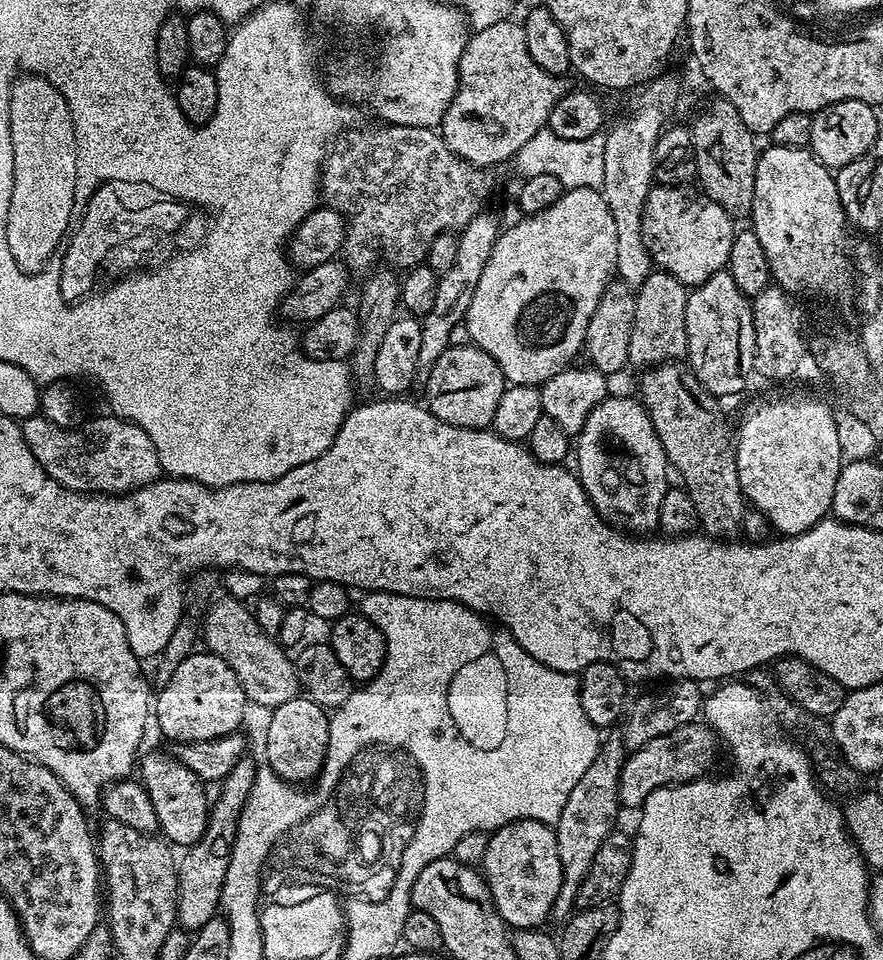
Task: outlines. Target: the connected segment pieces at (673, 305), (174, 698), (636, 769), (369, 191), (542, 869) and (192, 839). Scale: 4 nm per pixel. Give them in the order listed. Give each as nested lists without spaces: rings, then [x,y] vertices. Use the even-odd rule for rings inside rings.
[[[654,270],[640,288],[635,289],[634,330],[630,330],[629,365],[647,370],[658,364],[680,362],[687,357],[686,302],[689,289],[668,272]]]
[[[196,650],[193,651],[192,655],[185,658],[185,660],[180,663],[178,666],[178,670],[174,670],[174,674],[168,681],[163,684],[163,686],[159,689],[160,693],[155,693],[154,696],[154,724],[160,727],[160,732],[164,736],[169,736],[169,741],[172,742],[187,742],[190,740],[209,740],[210,738],[214,738],[215,736],[230,736],[233,735],[237,731],[236,728],[240,723],[244,720],[244,704],[246,705],[246,697],[244,691],[242,690],[242,686],[238,682],[238,678],[234,674],[234,670],[230,670],[230,666],[227,662],[225,662],[222,658],[218,658],[214,655],[213,652],[209,652],[207,650]]]
[[[693,722],[675,728],[670,734],[650,738],[646,746],[635,749],[625,759],[620,775],[620,802],[625,809],[639,809],[648,795],[670,784],[685,784],[691,780],[701,779],[704,772],[716,760],[718,737],[707,723]]]
[[[384,124],[379,127],[380,128],[364,128],[361,132],[352,132],[353,130],[345,131],[343,135],[331,145],[330,151],[325,155],[320,169],[320,196],[327,207],[334,209],[339,216],[344,217],[346,231],[344,233],[342,256],[349,269],[355,270],[355,268],[368,267],[368,269],[371,269],[373,267],[371,264],[379,258],[380,251],[384,251],[392,255],[393,262],[391,261],[391,263],[393,265],[401,264],[401,269],[407,270],[417,267],[417,265],[427,257],[430,242],[434,242],[434,238],[438,238],[438,234],[442,234],[443,232],[456,232],[461,228],[465,228],[479,212],[485,211],[487,204],[484,203],[492,196],[491,175],[493,173],[487,168],[478,168],[470,162],[461,160],[459,156],[453,154],[446,146],[443,135],[441,135],[439,131],[431,128],[398,126],[397,124]]]
[[[515,820],[505,828],[496,829],[488,837],[482,875],[488,882],[496,909],[509,929],[539,929],[546,925],[544,923],[549,923],[552,915],[554,898],[558,898],[558,890],[562,886],[562,862],[558,862],[555,831],[537,820]]]
[[[152,752],[145,760],[143,757],[138,764],[138,776],[150,794],[150,802],[154,802],[154,814],[158,814],[160,823],[159,831],[173,845],[191,846],[199,842],[208,825],[210,796],[208,800],[205,781],[200,780],[194,770],[182,766],[175,756],[164,752]]]

